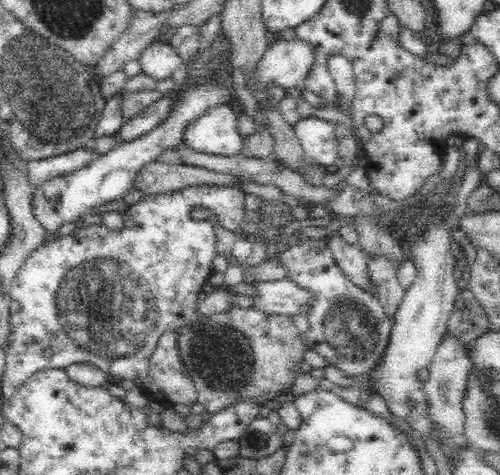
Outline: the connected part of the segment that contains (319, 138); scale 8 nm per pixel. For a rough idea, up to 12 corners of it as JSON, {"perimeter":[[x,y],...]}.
{"perimeter":[[312,115],[294,123],[314,164],[339,157],[332,123]]}

